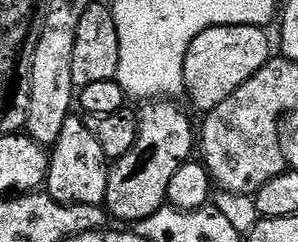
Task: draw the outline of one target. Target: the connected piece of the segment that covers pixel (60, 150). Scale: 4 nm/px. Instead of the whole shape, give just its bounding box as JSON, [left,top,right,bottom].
[44,114,111,205]

